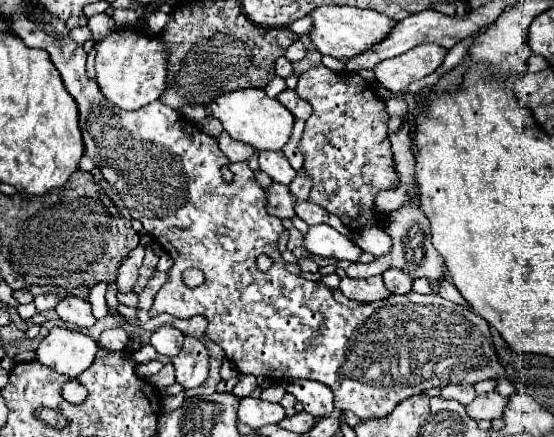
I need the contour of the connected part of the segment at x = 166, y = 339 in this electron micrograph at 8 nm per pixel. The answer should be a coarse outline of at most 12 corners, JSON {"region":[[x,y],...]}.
{"region":[[174,326],[152,332],[150,344],[164,356],[182,350],[184,332]]}

